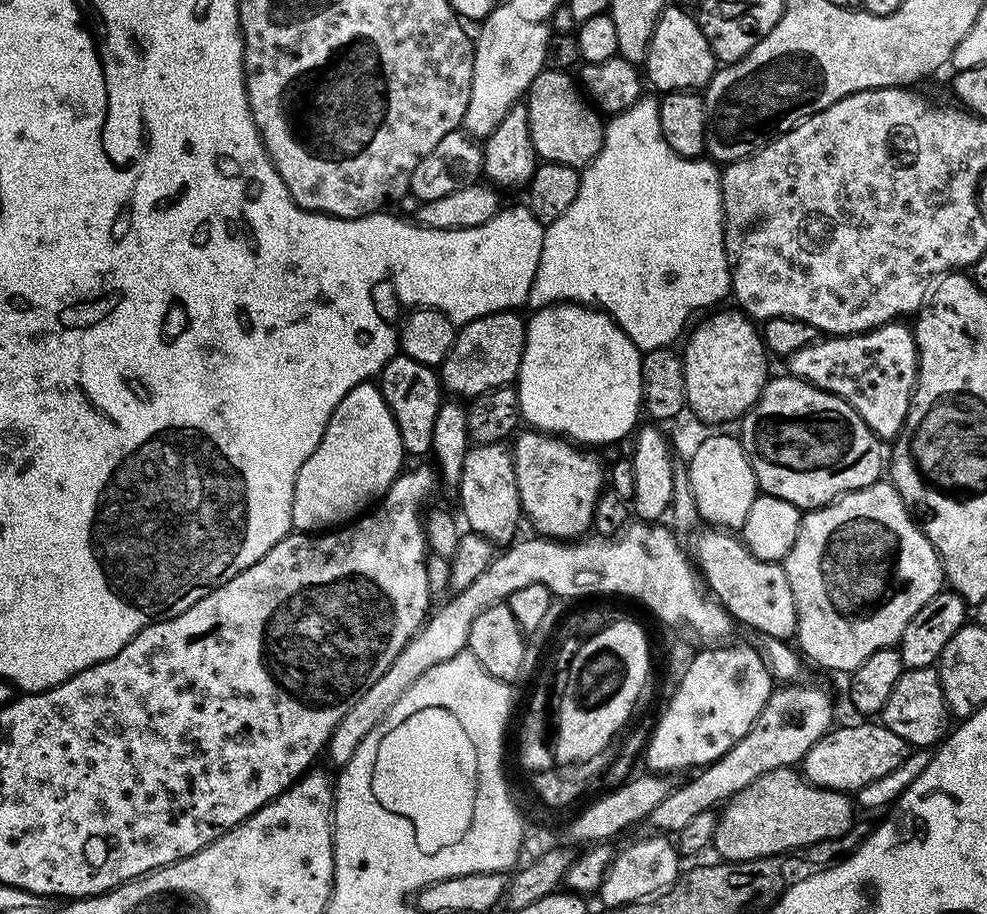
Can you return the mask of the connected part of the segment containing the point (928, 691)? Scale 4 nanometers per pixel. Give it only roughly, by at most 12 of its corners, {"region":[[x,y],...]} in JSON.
{"region":[[935,667],[905,670],[878,720],[913,749],[939,745],[950,713]]}

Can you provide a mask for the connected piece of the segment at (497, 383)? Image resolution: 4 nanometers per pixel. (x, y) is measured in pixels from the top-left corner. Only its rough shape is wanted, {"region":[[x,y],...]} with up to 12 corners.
{"region":[[516,310],[459,325],[438,368],[453,397],[515,381],[526,347]]}

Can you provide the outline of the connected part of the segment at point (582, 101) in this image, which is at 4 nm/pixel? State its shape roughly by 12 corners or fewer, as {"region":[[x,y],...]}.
{"region":[[545,68],[524,103],[539,159],[580,170],[604,125],[571,73]]}

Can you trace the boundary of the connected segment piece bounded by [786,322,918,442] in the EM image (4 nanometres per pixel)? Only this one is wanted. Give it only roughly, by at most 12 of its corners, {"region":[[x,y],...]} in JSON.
{"region":[[904,322],[820,338],[787,371],[892,442],[916,383]]}

